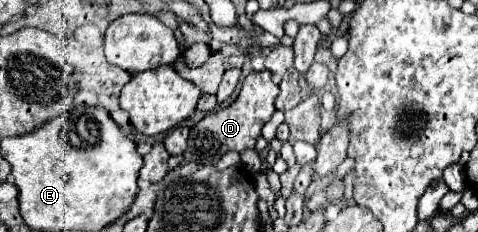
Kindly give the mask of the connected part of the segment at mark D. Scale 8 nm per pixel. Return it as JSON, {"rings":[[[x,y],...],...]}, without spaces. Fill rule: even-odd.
{"rings":[[[251,72],[243,84],[239,96],[225,108],[219,108],[211,114],[207,114],[203,120],[197,122],[197,126],[189,134],[189,146],[183,154],[185,162],[197,162],[197,164],[211,164],[221,154],[235,150],[243,152],[247,148],[255,146],[255,140],[261,136],[263,118],[271,118],[275,112],[275,100],[279,96],[279,86],[273,82],[271,72]]]}

